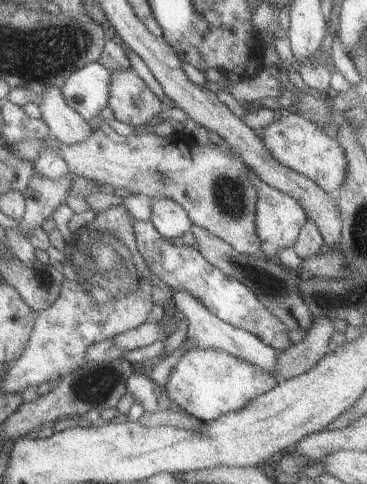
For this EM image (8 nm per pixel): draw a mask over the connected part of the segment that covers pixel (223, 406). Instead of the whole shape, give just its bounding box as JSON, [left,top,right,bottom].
[164,348,277,422]

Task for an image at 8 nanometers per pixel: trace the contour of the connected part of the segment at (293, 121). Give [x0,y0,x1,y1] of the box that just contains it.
[257,110,346,193]

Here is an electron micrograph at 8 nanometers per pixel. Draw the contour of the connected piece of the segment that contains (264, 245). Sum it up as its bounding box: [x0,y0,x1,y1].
[251,176,309,259]

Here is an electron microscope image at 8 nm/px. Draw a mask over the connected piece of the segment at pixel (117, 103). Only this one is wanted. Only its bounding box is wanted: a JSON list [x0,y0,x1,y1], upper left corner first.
[107,68,164,127]

